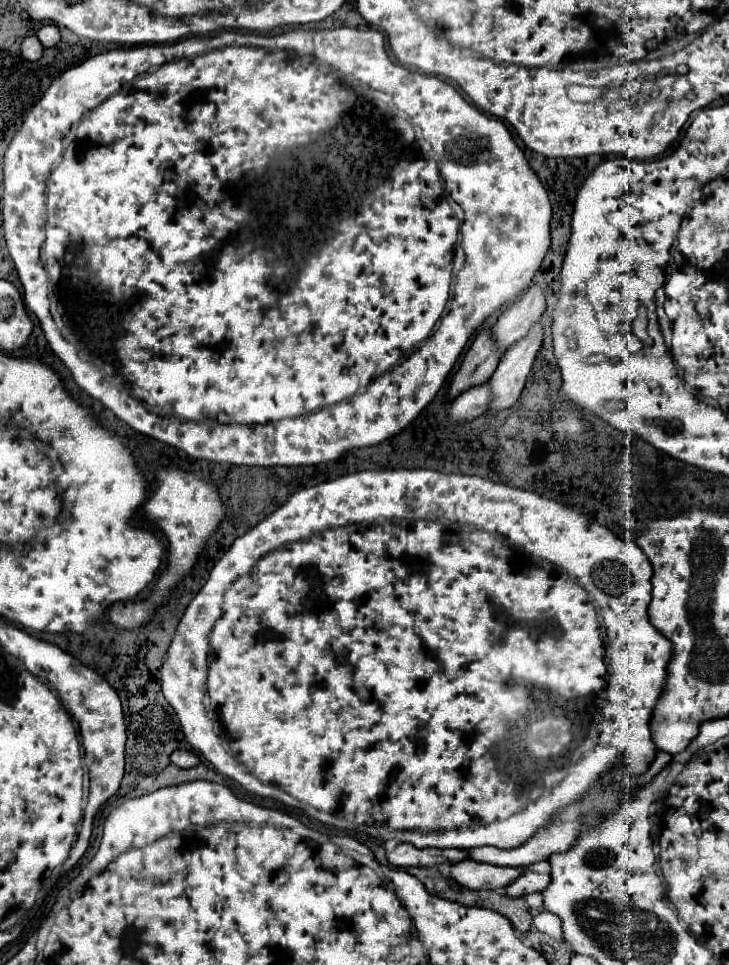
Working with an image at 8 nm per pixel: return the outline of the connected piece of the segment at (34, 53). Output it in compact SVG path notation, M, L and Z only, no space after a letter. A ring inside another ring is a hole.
M36 36L24 38L24 42L22 42L22 56L26 60L30 60L30 62L40 60L42 58L42 52L44 52L44 46L40 44L40 40Z

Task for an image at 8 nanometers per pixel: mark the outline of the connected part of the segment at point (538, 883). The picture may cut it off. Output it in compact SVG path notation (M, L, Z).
M526 872L518 880L514 880L510 886L506 886L506 894L520 898L532 892L542 892L550 884L548 874L536 874L536 872Z

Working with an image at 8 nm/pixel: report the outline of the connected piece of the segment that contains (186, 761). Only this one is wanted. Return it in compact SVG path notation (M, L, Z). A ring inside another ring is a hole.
M176 750L176 752L170 754L170 762L180 766L180 768L192 768L200 762L200 758L194 752L188 752L188 750Z

